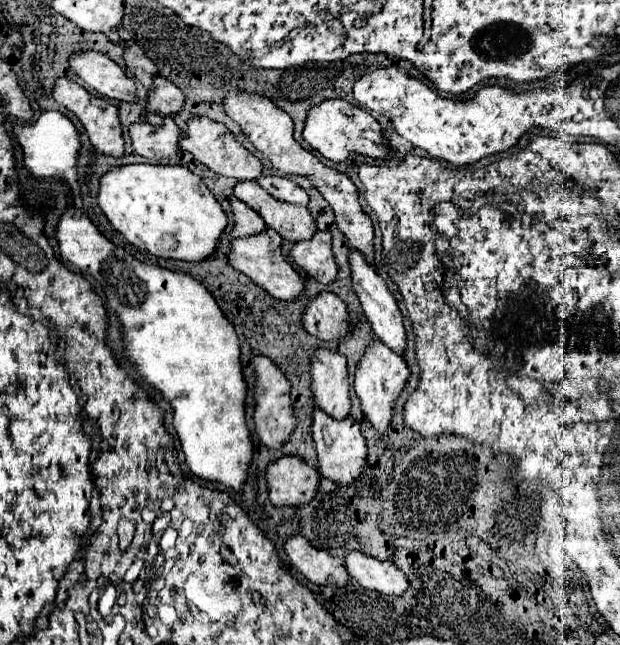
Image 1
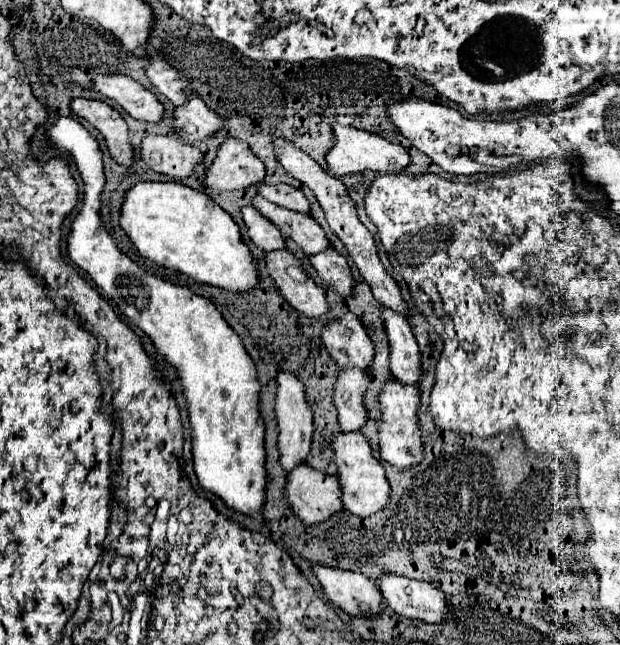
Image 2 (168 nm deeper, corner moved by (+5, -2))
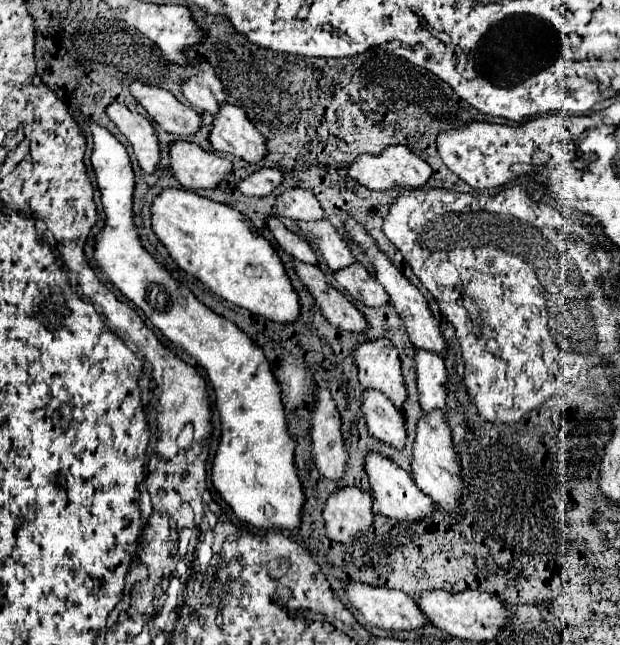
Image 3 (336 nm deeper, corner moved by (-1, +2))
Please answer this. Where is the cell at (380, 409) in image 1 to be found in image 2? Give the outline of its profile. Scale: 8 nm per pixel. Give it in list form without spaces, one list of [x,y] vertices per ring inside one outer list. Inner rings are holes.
[[[388,377],[378,395],[380,405],[380,423],[378,423],[378,445],[380,455],[384,461],[398,465],[398,467],[412,467],[414,463],[422,461],[422,441],[418,431],[418,419],[416,409],[420,403],[420,391],[416,385],[404,385],[396,377]]]

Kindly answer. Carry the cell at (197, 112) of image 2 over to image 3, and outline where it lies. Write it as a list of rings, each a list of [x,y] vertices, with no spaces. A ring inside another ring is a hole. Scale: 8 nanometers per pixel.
[[[222,105],[214,117],[210,143],[214,151],[236,155],[246,163],[260,163],[266,157],[264,135],[258,133],[246,113],[236,105]]]

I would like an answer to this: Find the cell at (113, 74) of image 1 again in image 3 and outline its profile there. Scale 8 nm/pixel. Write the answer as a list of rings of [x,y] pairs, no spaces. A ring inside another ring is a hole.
[[[136,81],[130,85],[130,93],[164,131],[174,135],[194,135],[200,131],[202,117],[198,111],[180,103],[170,91]]]

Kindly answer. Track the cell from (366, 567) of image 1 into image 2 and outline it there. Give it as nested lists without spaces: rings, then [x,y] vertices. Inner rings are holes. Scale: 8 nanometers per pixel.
[[[384,573],[380,579],[376,579],[376,585],[386,605],[404,617],[422,619],[426,623],[440,623],[448,615],[444,593],[426,581]]]

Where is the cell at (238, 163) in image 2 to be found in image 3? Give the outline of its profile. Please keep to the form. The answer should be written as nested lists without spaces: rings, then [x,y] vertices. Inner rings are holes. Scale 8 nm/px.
[[[260,169],[252,173],[248,179],[236,183],[238,191],[242,191],[248,197],[266,197],[270,195],[280,183],[284,181],[284,175],[276,169]]]

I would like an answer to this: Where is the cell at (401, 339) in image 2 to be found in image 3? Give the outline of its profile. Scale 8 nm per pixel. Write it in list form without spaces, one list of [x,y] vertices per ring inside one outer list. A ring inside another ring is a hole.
[[[416,351],[416,375],[420,389],[420,405],[424,413],[440,409],[446,413],[446,379],[444,361],[428,351]]]

